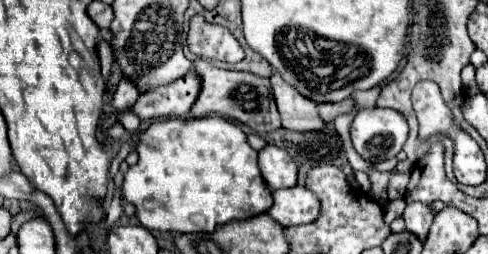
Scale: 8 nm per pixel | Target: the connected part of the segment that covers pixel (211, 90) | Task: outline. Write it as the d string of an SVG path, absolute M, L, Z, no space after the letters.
M196 60L192 64L192 70L200 78L200 94L194 106L190 108L190 116L202 118L202 116L222 116L236 120L254 132L272 132L280 128L280 114L274 104L270 80L262 76L254 76L250 72L238 72L238 70L222 70L212 66L206 60Z

